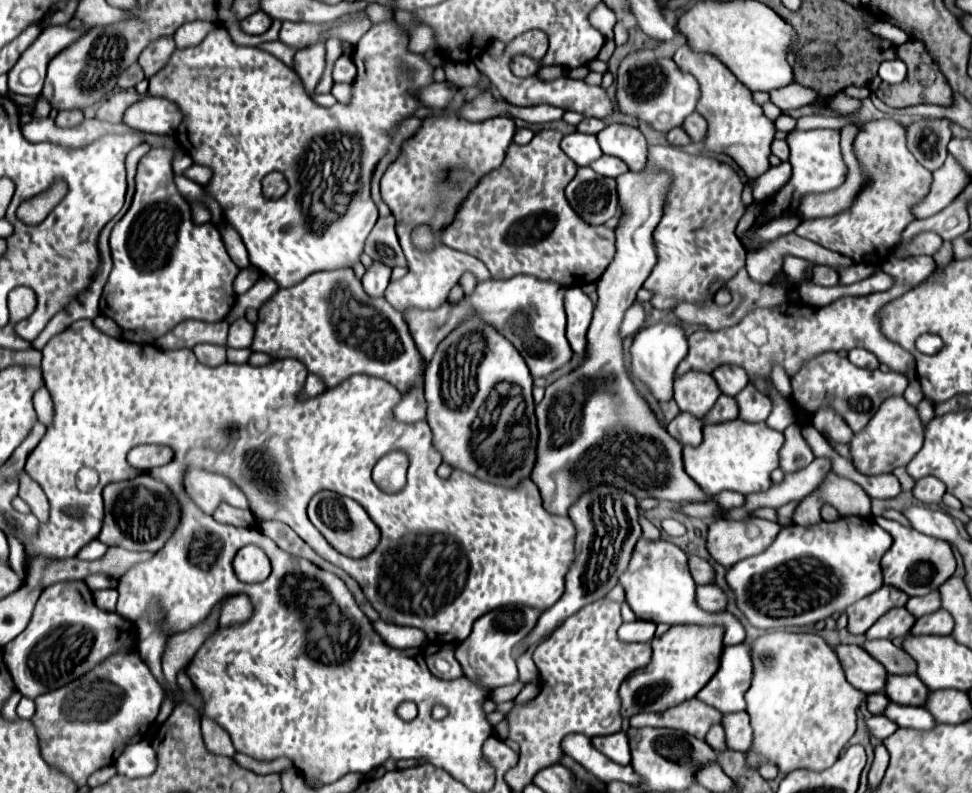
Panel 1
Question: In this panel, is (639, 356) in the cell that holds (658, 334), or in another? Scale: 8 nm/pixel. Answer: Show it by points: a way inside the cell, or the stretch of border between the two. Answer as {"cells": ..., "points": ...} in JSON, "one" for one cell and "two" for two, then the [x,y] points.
{"cells":"one","points":[[649,345]]}

